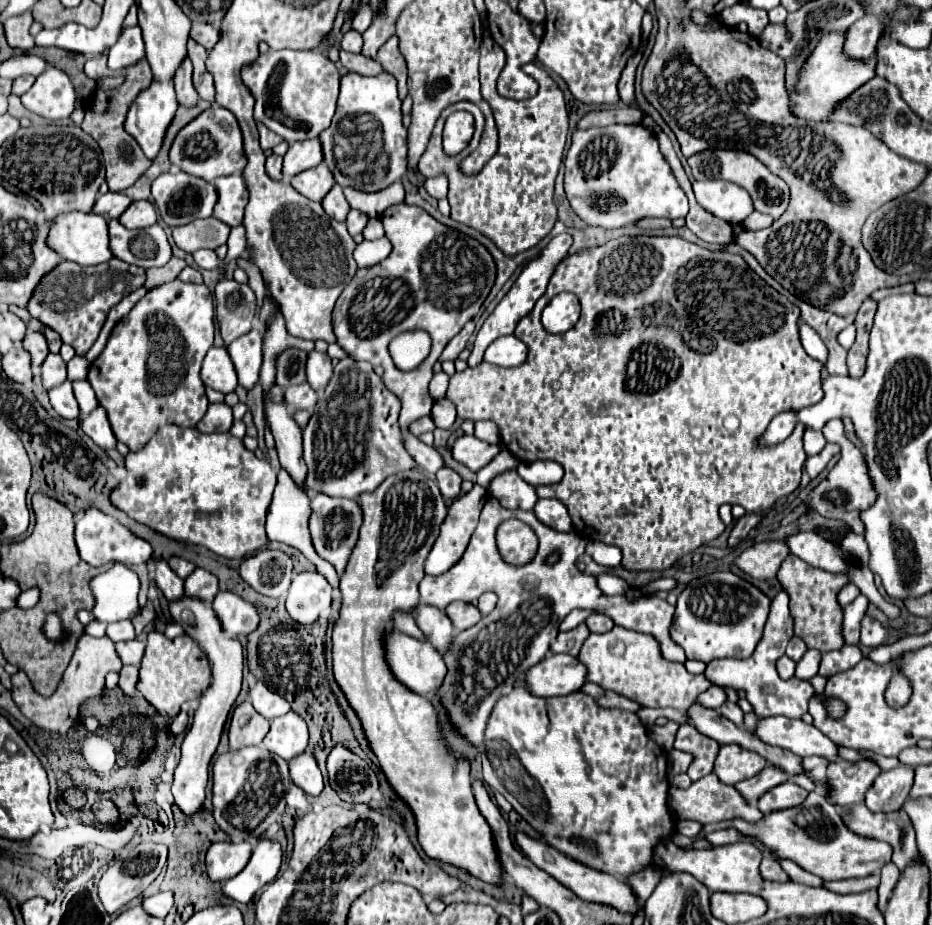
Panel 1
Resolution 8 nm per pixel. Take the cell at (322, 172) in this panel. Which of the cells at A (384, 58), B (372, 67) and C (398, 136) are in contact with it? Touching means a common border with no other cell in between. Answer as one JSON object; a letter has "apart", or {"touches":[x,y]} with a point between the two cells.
{"A":"apart","B":"apart","C":{"touches":[329,170]}}

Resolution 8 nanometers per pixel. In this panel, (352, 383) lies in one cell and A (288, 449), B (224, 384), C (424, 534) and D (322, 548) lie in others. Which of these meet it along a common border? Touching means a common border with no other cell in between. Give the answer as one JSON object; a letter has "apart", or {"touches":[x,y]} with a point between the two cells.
{"A":{"touches":[303,458]},"B":"apart","C":{"touches":[385,479]},"D":{"touches":[333,496]}}

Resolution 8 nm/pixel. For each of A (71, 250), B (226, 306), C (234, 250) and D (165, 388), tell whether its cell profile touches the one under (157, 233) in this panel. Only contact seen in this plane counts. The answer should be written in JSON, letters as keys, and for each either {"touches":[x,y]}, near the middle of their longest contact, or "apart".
{"A":{"touches":[109,239]},"B":"apart","C":"apart","D":"apart"}

